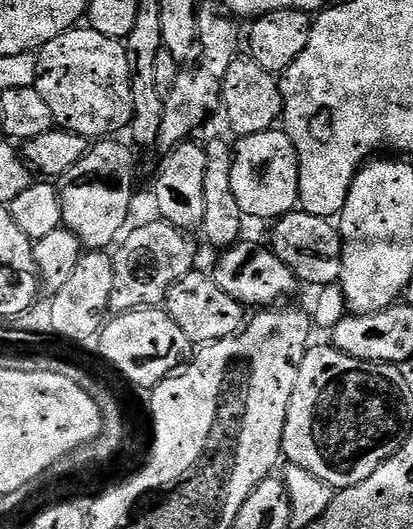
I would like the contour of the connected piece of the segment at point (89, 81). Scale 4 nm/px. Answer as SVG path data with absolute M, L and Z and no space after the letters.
M73 28L62 36L41 46L36 59L36 91L50 104L53 123L59 129L78 132L89 140L104 140L116 136L119 130L127 131L132 124L132 73L128 63L128 53L119 38L102 36L91 28Z

